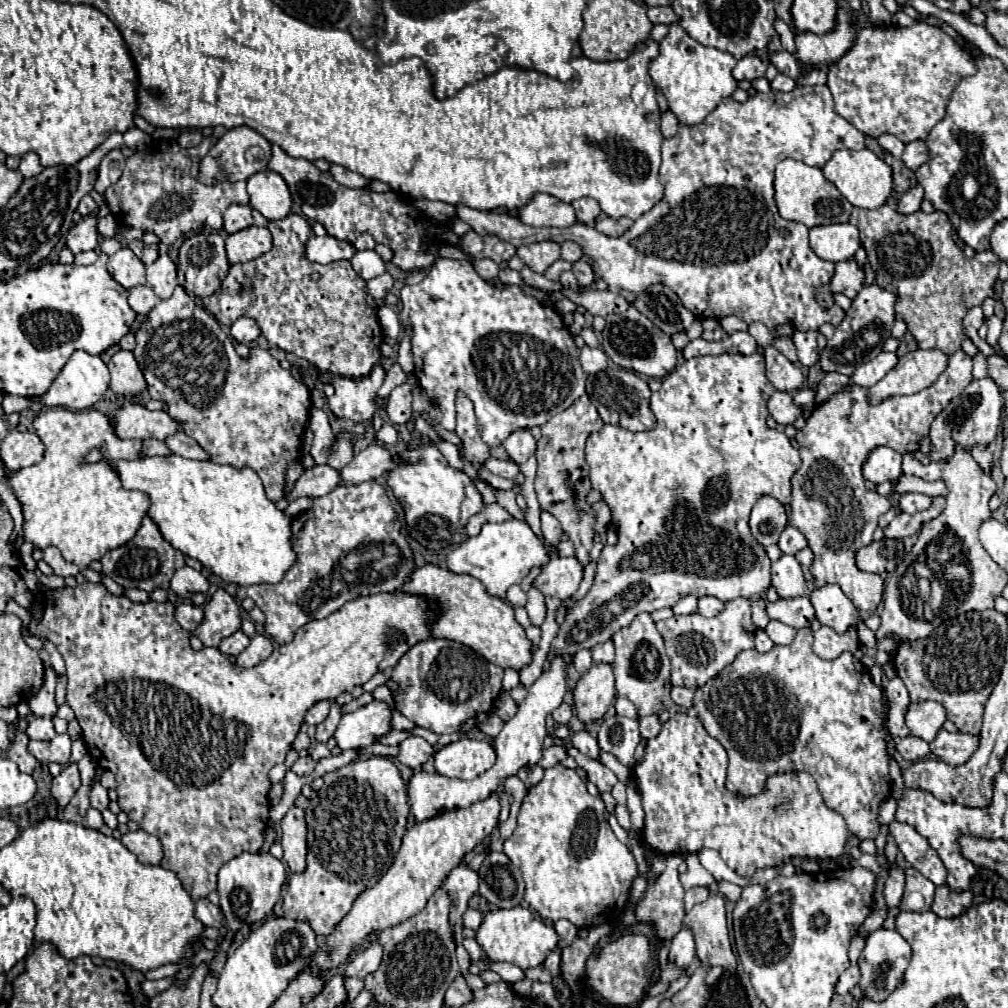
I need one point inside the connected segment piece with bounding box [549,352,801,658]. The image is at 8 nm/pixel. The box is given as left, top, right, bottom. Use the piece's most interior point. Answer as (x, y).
(680, 494)

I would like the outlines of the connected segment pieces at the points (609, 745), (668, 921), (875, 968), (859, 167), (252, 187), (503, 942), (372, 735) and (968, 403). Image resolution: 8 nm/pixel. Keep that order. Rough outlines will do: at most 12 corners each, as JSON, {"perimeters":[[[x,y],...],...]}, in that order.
{"perimeters":[[[605,716],[597,740],[625,766],[641,742],[639,720]],[[671,854],[635,906],[637,920],[673,938],[683,924],[685,856]],[[871,932],[857,960],[861,994],[883,1002],[911,960],[899,932]],[[837,150],[823,174],[857,208],[893,196],[891,166],[871,150]],[[273,170],[247,180],[249,206],[267,220],[291,212],[291,192]],[[529,908],[489,912],[477,942],[493,962],[545,962],[559,936]],[[375,700],[343,714],[341,750],[363,748],[387,734],[393,706]],[[991,378],[973,380],[931,422],[935,462],[955,446],[989,446],[1001,398]]]}

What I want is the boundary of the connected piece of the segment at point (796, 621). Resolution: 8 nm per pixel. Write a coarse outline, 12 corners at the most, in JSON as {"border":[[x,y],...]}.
{"border":[[809,598],[767,602],[769,618],[809,628],[815,610]]}

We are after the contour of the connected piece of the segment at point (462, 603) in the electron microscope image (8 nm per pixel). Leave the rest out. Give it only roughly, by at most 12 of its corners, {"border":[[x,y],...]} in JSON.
{"border":[[427,564],[403,592],[441,604],[433,636],[523,670],[533,644],[513,606]]}

